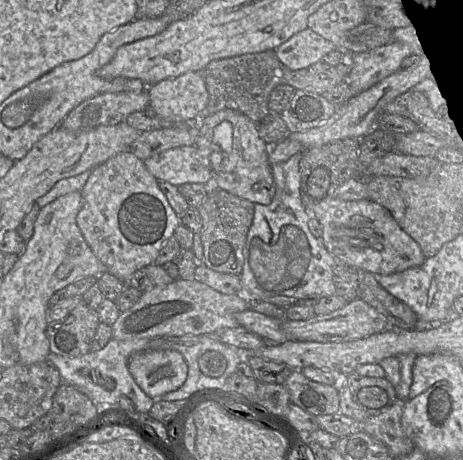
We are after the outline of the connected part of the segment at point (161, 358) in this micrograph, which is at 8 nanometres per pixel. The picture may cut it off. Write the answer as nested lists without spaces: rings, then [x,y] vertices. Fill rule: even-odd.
[[[154,350],[133,354],[128,369],[137,385],[153,399],[179,389],[187,379],[188,367],[175,350]]]

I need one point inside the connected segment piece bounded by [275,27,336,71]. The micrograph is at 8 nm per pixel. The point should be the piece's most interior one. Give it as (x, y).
(303, 49)

